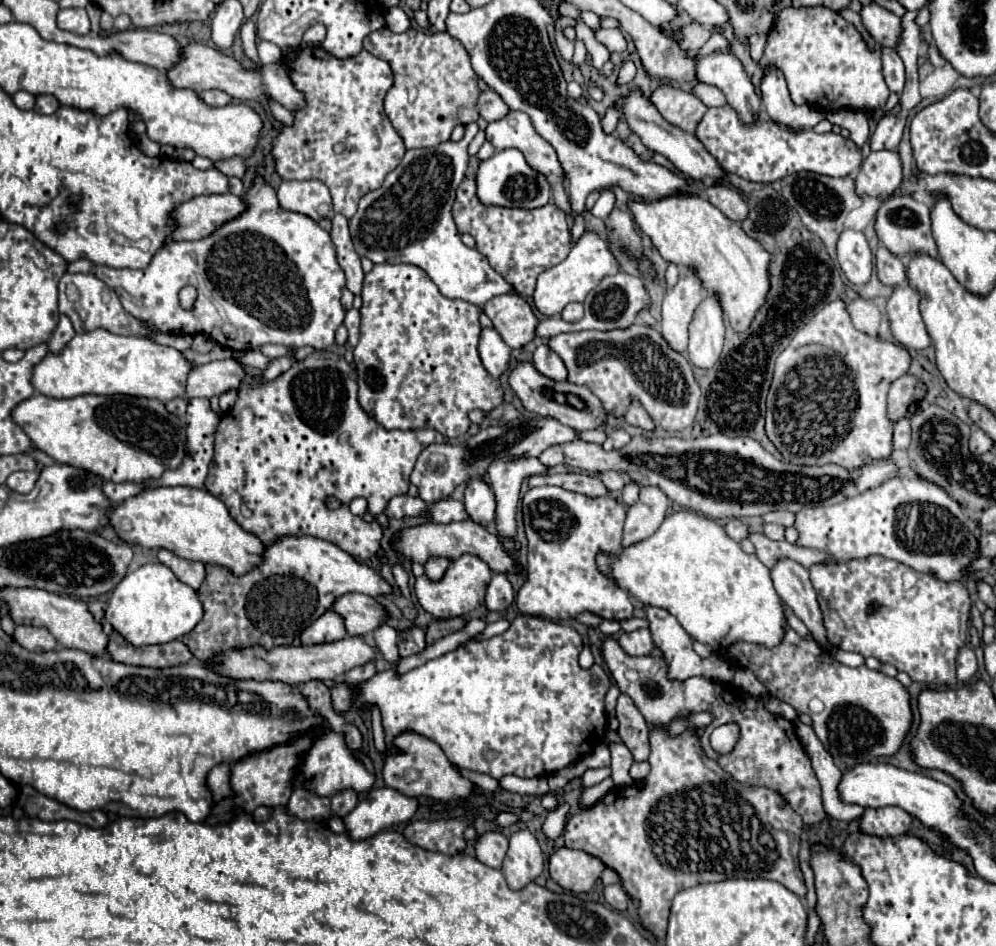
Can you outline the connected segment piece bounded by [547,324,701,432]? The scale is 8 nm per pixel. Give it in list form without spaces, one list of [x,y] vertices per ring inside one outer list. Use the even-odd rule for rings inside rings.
[[[633,324],[629,330],[611,330],[611,332],[597,332],[597,330],[583,330],[583,332],[573,332],[573,334],[557,334],[549,338],[547,346],[559,354],[559,358],[565,362],[569,370],[569,382],[577,386],[587,386],[599,400],[603,402],[607,414],[623,416],[629,402],[637,398],[643,408],[649,412],[655,424],[663,426],[665,430],[677,432],[693,424],[695,414],[697,414],[697,404],[699,404],[699,386],[693,376],[693,366],[689,364],[685,354],[677,354],[667,346],[667,342],[661,338],[659,330],[643,326],[643,324]]]

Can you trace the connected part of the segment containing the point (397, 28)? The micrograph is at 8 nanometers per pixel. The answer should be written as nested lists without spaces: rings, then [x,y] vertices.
[[[389,8],[389,14],[385,14],[385,24],[393,32],[405,32],[409,28],[409,18],[401,8]]]

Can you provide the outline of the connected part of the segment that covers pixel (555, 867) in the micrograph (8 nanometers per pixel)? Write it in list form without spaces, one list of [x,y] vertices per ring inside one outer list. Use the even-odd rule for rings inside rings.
[[[559,848],[549,858],[551,878],[565,890],[589,892],[605,870],[603,862],[587,852]]]

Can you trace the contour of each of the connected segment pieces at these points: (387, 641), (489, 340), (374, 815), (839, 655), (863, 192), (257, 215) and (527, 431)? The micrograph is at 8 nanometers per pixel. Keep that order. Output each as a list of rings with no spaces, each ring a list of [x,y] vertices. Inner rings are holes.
[[[381,624],[375,632],[373,632],[373,638],[375,638],[375,644],[377,644],[377,650],[383,654],[385,660],[389,662],[399,662],[399,652],[397,652],[397,630],[387,626],[387,624]]]
[[[483,328],[479,336],[479,356],[485,366],[485,370],[499,378],[503,372],[509,370],[511,360],[511,348],[503,342],[501,334],[495,328]]]
[[[373,788],[361,796],[357,808],[347,814],[345,826],[353,840],[371,838],[393,824],[407,822],[417,810],[417,798],[407,798],[393,788]]]
[[[837,650],[835,652],[835,658],[847,666],[861,666],[865,662],[865,658],[857,652],[845,652],[845,650]]]
[[[895,150],[871,152],[855,178],[855,192],[859,198],[885,198],[901,186],[901,178],[901,160]]]
[[[255,176],[251,188],[243,196],[245,210],[219,226],[207,238],[193,242],[193,278],[185,278],[185,254],[189,254],[189,246],[181,246],[181,242],[167,240],[147,268],[139,270],[111,270],[109,266],[95,266],[95,276],[103,280],[111,290],[121,298],[123,308],[145,322],[153,332],[171,332],[171,334],[207,334],[217,344],[231,350],[251,350],[261,344],[283,344],[283,346],[313,346],[317,350],[325,350],[333,344],[335,330],[343,324],[345,308],[341,304],[343,288],[345,288],[345,272],[337,262],[337,250],[331,242],[329,232],[325,232],[315,220],[305,214],[283,210],[277,202],[273,186],[263,178]],[[185,286],[195,286],[197,298],[193,308],[183,310],[179,302],[179,292]],[[223,318],[231,324],[227,326],[229,334],[223,334]]]
[[[517,418],[513,422],[489,426],[485,430],[479,430],[479,434],[471,436],[461,446],[451,446],[447,442],[443,444],[431,444],[427,446],[411,472],[411,484],[419,488],[419,498],[425,502],[437,502],[441,498],[447,498],[459,484],[467,482],[469,478],[483,476],[489,468],[489,462],[495,458],[503,458],[507,454],[513,456],[539,456],[543,450],[555,444],[571,442],[577,438],[577,430],[561,424],[555,418]]]

